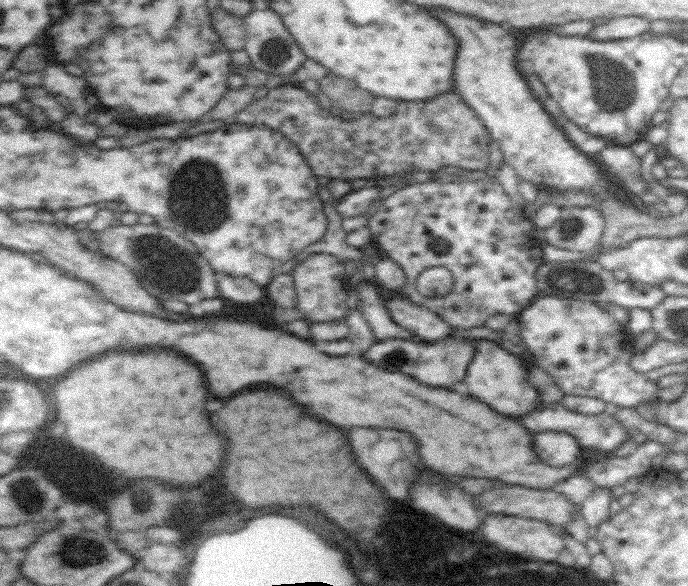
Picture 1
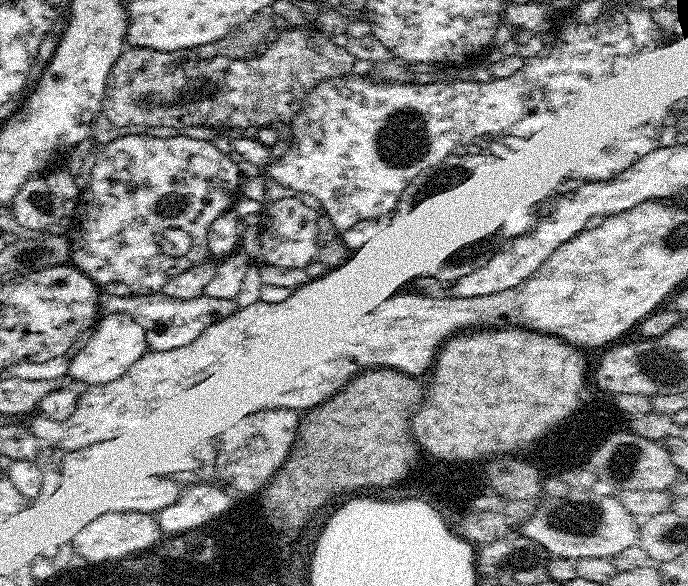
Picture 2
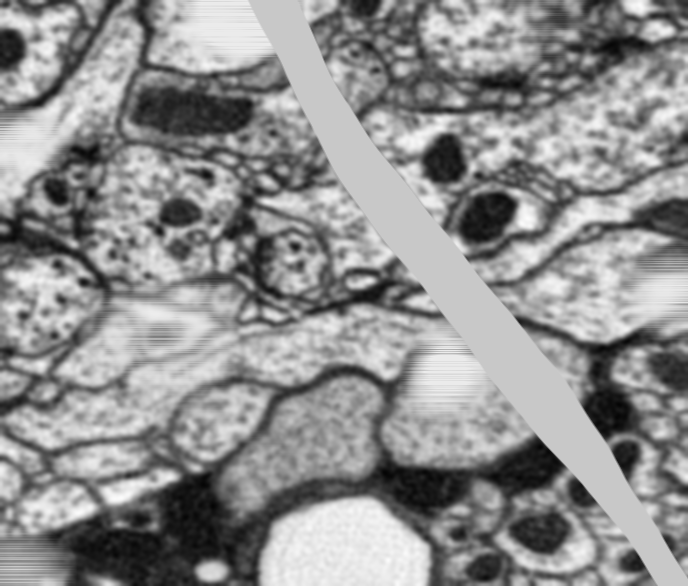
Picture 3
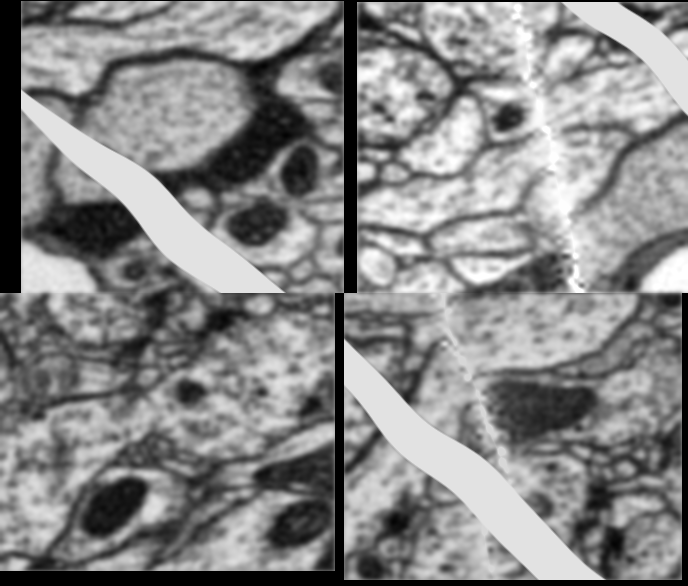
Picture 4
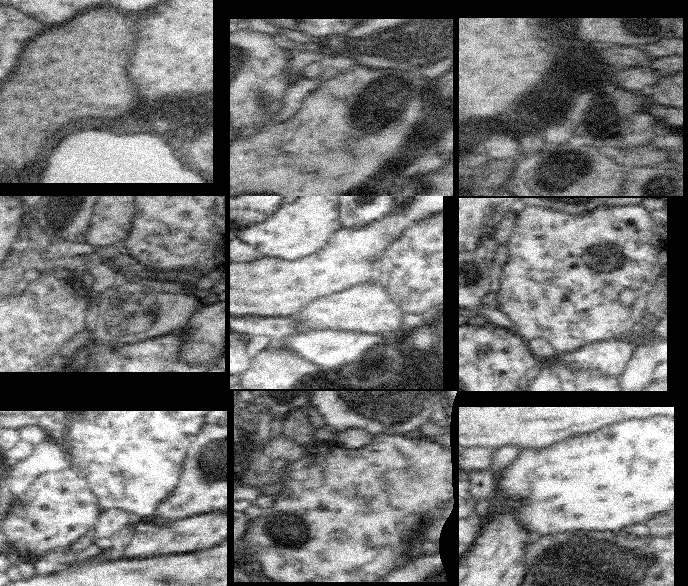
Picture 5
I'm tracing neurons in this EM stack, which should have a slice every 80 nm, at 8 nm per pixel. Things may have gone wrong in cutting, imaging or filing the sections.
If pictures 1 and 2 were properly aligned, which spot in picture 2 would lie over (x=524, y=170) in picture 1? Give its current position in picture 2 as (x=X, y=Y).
(x=75, y=132)

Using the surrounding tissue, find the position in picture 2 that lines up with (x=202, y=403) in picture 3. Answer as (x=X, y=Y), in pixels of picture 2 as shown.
(x=236, y=431)

